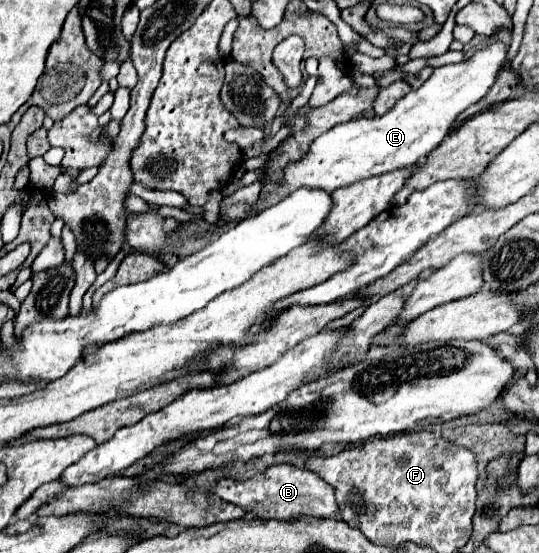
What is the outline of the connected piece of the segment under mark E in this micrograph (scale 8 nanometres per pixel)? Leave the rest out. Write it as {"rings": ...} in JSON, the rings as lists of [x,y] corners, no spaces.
{"rings":[[[496,41],[486,49],[478,51],[476,55],[472,55],[464,63],[436,67],[432,77],[420,89],[412,89],[384,115],[380,117],[376,115],[372,119],[360,117],[348,123],[340,123],[332,127],[328,133],[320,135],[316,141],[312,141],[310,151],[304,159],[300,159],[298,163],[290,163],[290,167],[284,169],[280,187],[270,191],[260,205],[246,205],[246,203],[230,205],[226,211],[218,215],[216,227],[238,223],[254,211],[272,207],[300,187],[312,187],[332,193],[340,187],[346,187],[348,183],[356,183],[372,175],[384,175],[388,171],[416,165],[422,157],[434,151],[442,143],[442,139],[450,135],[450,131],[456,125],[456,117],[466,107],[478,103],[490,91],[498,71],[504,65],[506,65],[506,47],[504,43]]]}

